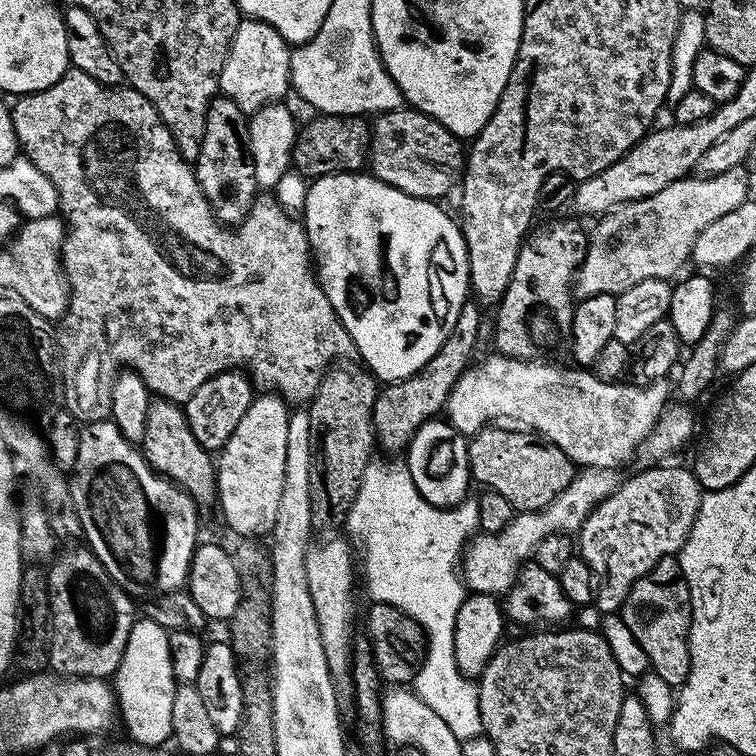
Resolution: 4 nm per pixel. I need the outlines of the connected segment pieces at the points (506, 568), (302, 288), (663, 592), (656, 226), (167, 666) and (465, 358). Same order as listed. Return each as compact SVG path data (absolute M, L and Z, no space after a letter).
M585 468L577 471L575 478L562 490L554 502L533 512L516 512L513 520L494 534L477 535L467 545L462 556L462 579L473 593L485 592L488 596L503 597L515 586L522 567L535 557L536 547L555 532L579 533L586 518L602 501L610 498L620 487L622 480L614 468Z
M69 67L65 72L64 77L58 82L54 82L54 86L50 86L41 92L29 92L21 95L17 104L11 105L12 121L14 122L14 130L16 137L20 143L23 155L28 157L30 162L34 162L34 166L38 166L38 170L42 170L42 174L46 174L46 178L50 178L50 182L54 182L56 189L60 191L60 206L59 211L62 213L63 219L66 221L66 235L64 238L64 247L62 249L62 267L64 269L64 278L68 282L70 295L68 298L68 309L64 311L64 315L58 321L60 327L60 336L58 332L58 363L62 369L62 404L63 407L73 416L77 422L91 422L94 420L106 420L112 415L112 384L116 381L117 376L122 370L136 372L144 379L144 385L147 386L149 393L153 397L162 400L172 400L175 404L185 405L189 398L194 394L194 390L198 390L198 386L202 386L202 382L206 382L210 378L214 378L223 372L233 370L246 370L253 385L257 389L263 390L265 393L275 393L281 399L287 401L292 406L304 406L315 397L316 391L320 389L320 382L323 380L325 373L329 368L333 367L334 362L340 362L343 356L353 355L354 345L350 334L346 330L346 326L342 326L342 322L338 318L338 314L334 310L334 306L330 306L330 298L326 298L326 294L322 290L319 279L316 275L314 267L314 257L308 246L308 235L304 232L303 223L293 213L280 205L275 195L260 194L257 195L252 208L248 212L248 216L240 224L225 226L216 219L216 215L212 213L212 207L208 205L208 200L205 198L200 183L196 181L196 173L193 165L185 160L184 155L178 150L178 146L174 142L174 138L170 134L168 127L162 122L162 118L158 114L158 110L153 106L142 93L136 91L131 86L113 86L111 84L99 84L94 82L94 78L90 78L90 74L82 74L82 70Z
M667 556L654 566L632 587L626 602L620 607L619 616L642 646L651 664L651 671L665 679L670 685L679 686L690 674L690 650L688 631L692 625L692 603L682 566L676 556Z
M741 166L726 170L716 175L694 174L683 180L675 180L666 190L658 190L650 198L635 200L605 215L596 229L591 229L588 238L588 249L580 271L576 273L574 292L583 298L594 294L611 292L619 294L630 290L630 286L638 286L638 282L647 280L668 280L685 263L689 263L694 242L710 222L718 222L722 214L730 214L730 210L738 210L744 201L749 199L747 167Z
M147 618L137 619L114 677L119 719L124 719L124 728L137 745L164 746L172 735L172 711L178 681L172 672L168 633L157 622Z
M466 302L458 314L458 322L454 322L454 330L448 336L448 340L440 347L438 354L434 354L430 362L426 362L424 369L410 378L384 386L388 388L379 389L376 409L372 415L372 420L376 424L379 447L384 447L388 452L403 453L417 428L445 411L446 403L458 378L462 378L462 374L473 363L472 355L476 352L476 339L480 336L480 312L482 312L481 305Z

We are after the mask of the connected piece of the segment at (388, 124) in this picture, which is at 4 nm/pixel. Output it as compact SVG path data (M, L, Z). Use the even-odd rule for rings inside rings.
M401 106L395 112L379 113L371 121L370 127L372 129L372 142L366 160L370 165L371 175L406 194L437 202L443 201L443 196L455 184L457 187L466 163L465 145L460 145L463 144L461 137L454 135L450 130L446 130L446 126L439 124L433 116L428 116L411 106Z

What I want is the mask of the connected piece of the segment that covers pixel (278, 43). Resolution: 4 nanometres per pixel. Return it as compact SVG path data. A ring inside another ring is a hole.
M251 18L241 19L232 39L226 62L222 66L219 91L249 114L264 104L280 102L290 92L292 52L287 40L266 22Z

